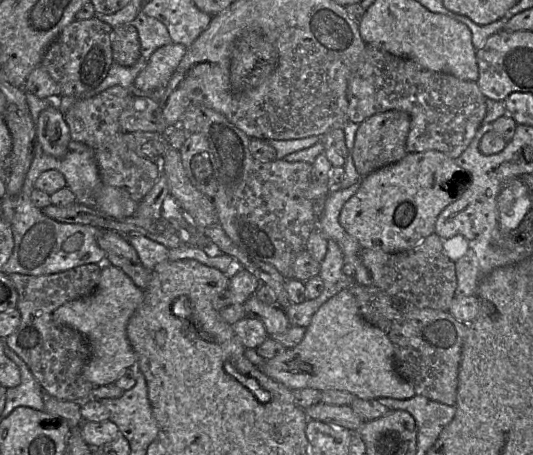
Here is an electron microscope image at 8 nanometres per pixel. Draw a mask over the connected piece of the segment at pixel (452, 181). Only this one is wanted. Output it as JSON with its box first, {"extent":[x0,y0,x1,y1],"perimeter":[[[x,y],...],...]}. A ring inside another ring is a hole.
{"extent":[339,150,468,253],"perimeter":[[[435,150],[410,152],[400,161],[362,177],[357,191],[343,205],[339,214],[339,223],[362,248],[388,253],[409,250],[435,232],[435,223],[439,214],[462,195],[468,186],[468,180],[468,172],[442,152]]]}

